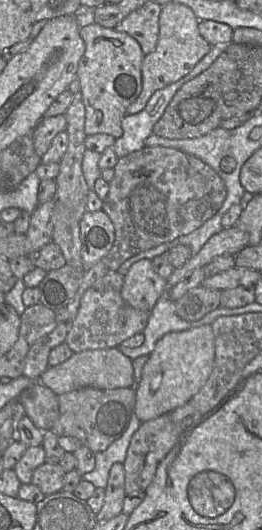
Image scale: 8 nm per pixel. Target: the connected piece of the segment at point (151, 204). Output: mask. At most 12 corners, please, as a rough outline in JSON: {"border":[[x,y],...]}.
{"border":[[144,147],[118,159],[102,211],[109,252],[28,351],[39,379],[85,291],[132,256],[213,217],[227,190],[201,159]]}

